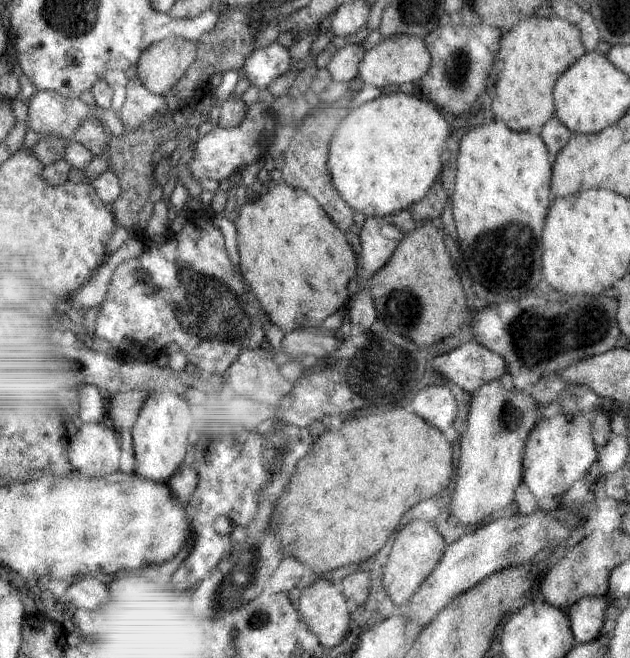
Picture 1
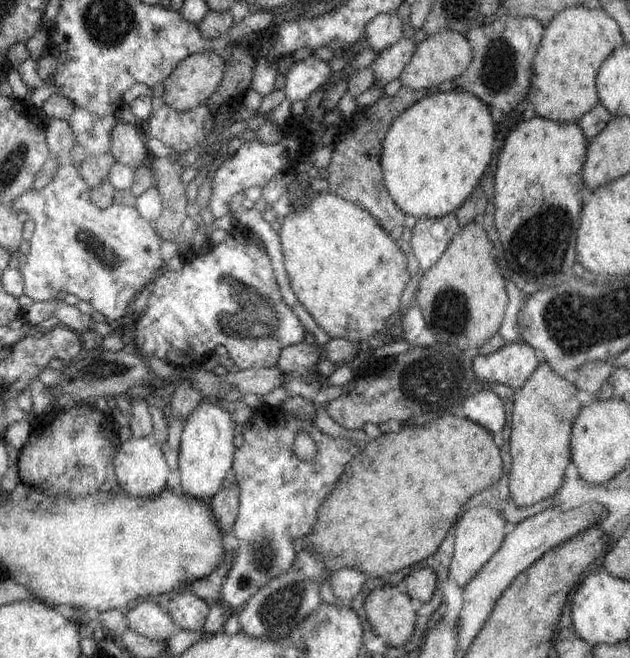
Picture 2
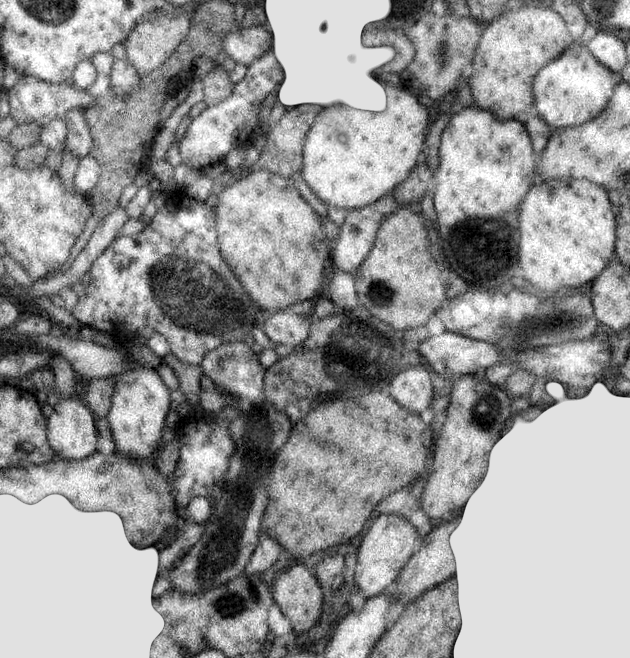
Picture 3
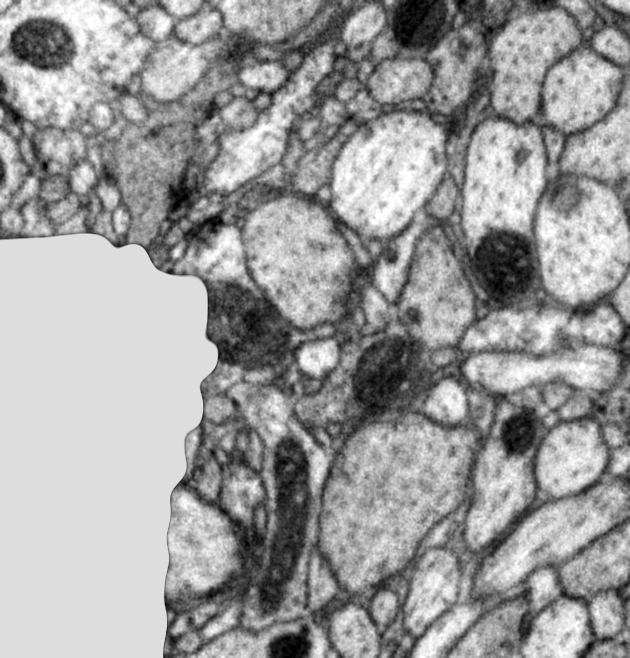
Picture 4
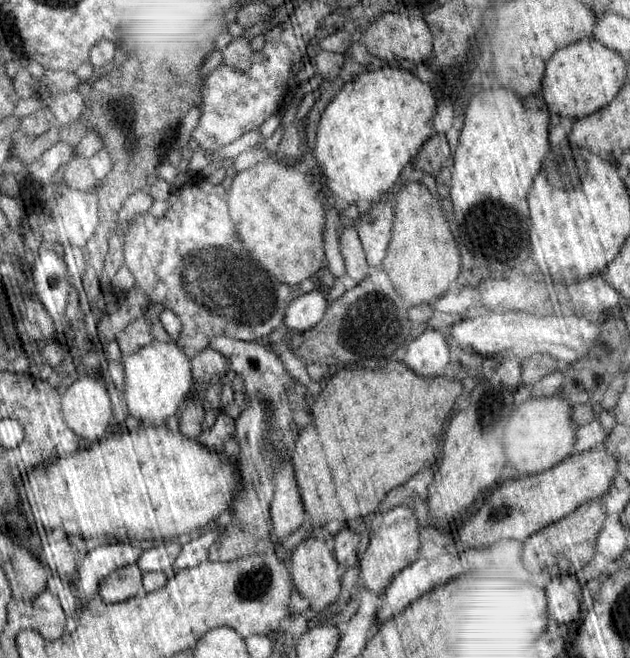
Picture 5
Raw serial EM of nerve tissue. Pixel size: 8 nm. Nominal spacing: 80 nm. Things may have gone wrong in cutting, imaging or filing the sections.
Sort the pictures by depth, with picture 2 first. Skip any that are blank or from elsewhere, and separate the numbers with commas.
2, 1, 3, 4, 5

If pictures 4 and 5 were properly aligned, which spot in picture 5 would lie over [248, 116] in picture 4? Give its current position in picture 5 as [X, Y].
[243, 65]

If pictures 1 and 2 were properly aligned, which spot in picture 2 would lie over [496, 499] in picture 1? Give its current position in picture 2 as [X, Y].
[546, 486]

